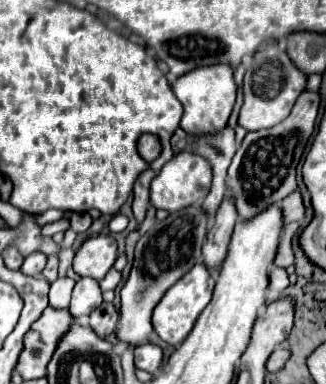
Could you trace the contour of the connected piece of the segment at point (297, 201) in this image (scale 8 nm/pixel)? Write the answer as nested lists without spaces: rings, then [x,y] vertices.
[[[293,192],[285,200],[281,200],[279,208],[283,212],[283,220],[285,222],[303,220],[303,216],[305,216],[305,208],[303,208],[303,200],[301,200],[301,194],[299,192]]]

